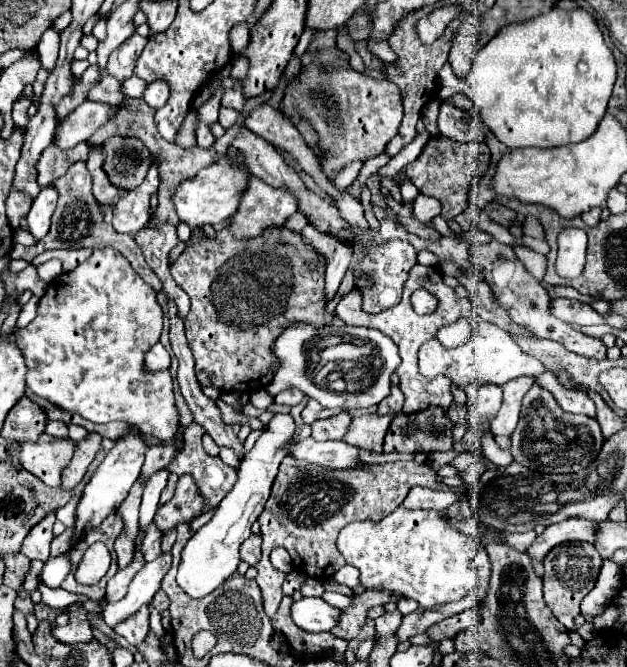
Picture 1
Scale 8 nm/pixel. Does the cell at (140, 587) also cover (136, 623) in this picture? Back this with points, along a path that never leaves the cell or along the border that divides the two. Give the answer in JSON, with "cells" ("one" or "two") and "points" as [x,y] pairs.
{"cells":"two","points":[[114,629],[119,622],[124,620],[124,617],[138,612],[142,605],[149,605]]}

